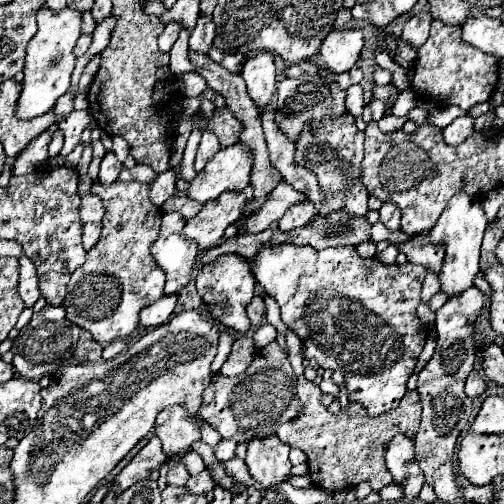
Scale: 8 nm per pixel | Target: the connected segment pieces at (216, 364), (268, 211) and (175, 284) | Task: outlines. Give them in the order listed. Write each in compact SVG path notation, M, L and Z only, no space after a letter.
M224 332L219 337L218 342L218 354L216 354L216 358L214 358L214 362L212 362L212 366L210 366L210 370L212 372L218 372L220 370L220 366L226 360L226 356L228 356L228 352L230 352L231 346L234 342L234 338L227 332Z
M280 182L274 192L268 196L268 200L262 204L260 212L254 216L250 214L246 224L244 224L244 230L250 232L250 234L256 234L256 232L262 232L264 228L268 228L272 222L278 222L284 212L294 206L294 204L300 204L300 202L306 202L308 196L300 190L294 190L290 184L284 184Z
M178 212L164 214L160 236L150 248L158 268L166 272L166 294L176 294L188 284L196 256L200 252L200 248L184 236L184 224L186 220Z

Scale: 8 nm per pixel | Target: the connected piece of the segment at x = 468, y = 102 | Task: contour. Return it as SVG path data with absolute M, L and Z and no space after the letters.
M432 20L430 36L416 52L410 84L418 98L426 98L438 106L460 106L462 110L468 110L474 104L486 102L496 90L498 58L462 42L460 26L448 26L440 20Z

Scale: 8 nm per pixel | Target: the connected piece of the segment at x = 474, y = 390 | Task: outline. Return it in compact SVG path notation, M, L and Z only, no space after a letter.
M474 368L474 370L468 374L468 378L466 378L466 394L468 394L470 398L476 398L476 396L480 396L484 390L486 390L486 384L484 384L484 380L480 378L480 372Z

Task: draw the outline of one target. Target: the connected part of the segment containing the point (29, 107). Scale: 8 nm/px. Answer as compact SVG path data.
M48 8L38 10L38 32L32 36L26 48L26 62L24 62L24 80L22 80L22 92L16 104L14 116L20 120L28 120L34 116L42 116L56 100L68 90L70 76L74 70L74 54L72 48L80 36L80 20L82 12L76 12L72 8L64 8L62 12L50 12Z

